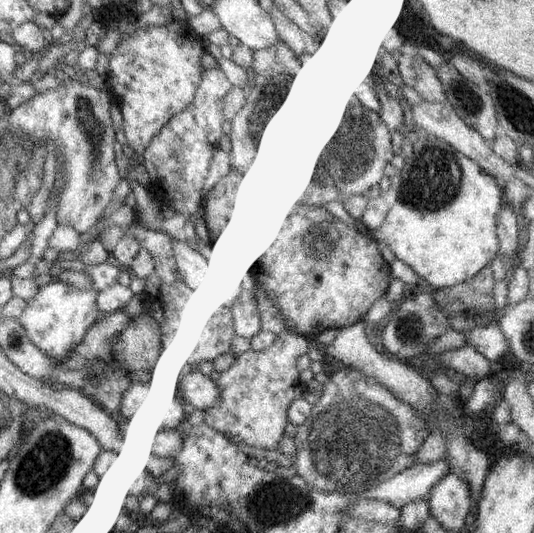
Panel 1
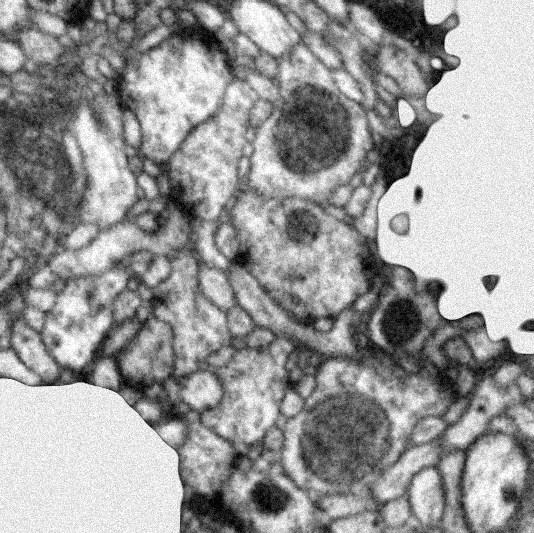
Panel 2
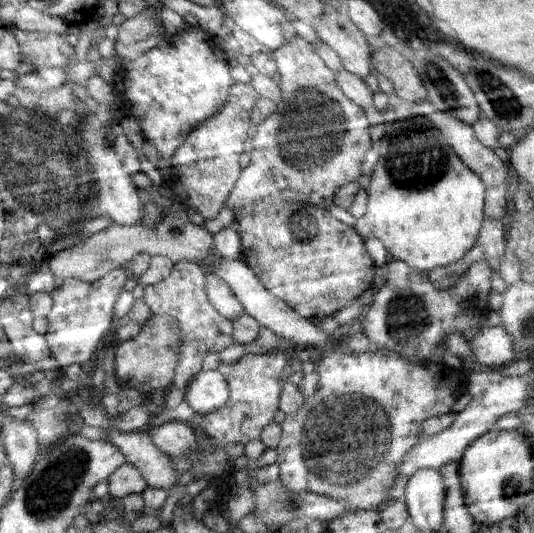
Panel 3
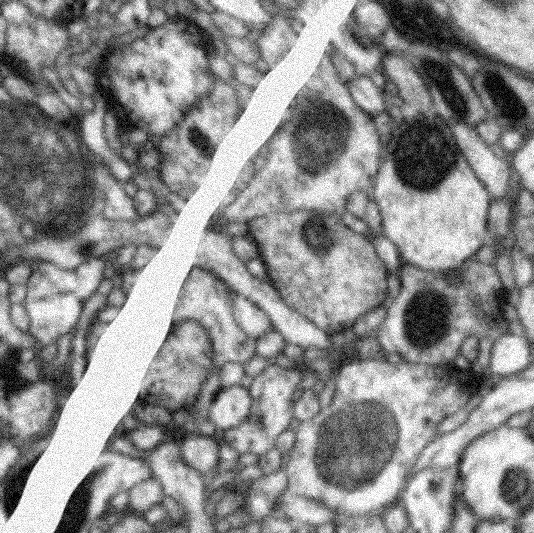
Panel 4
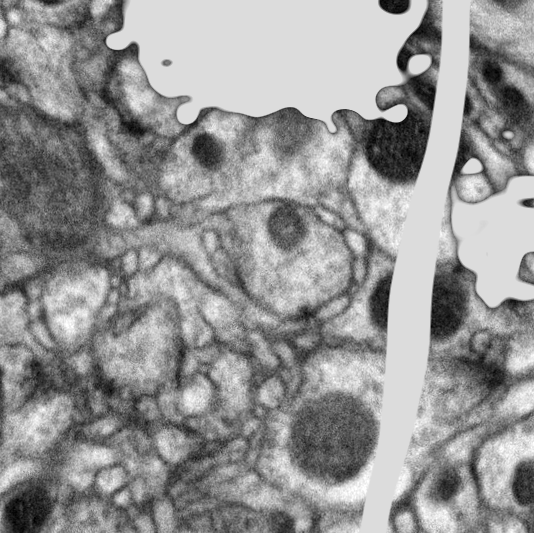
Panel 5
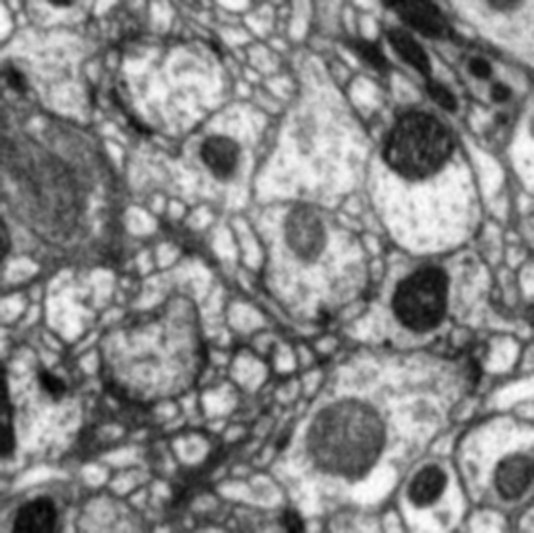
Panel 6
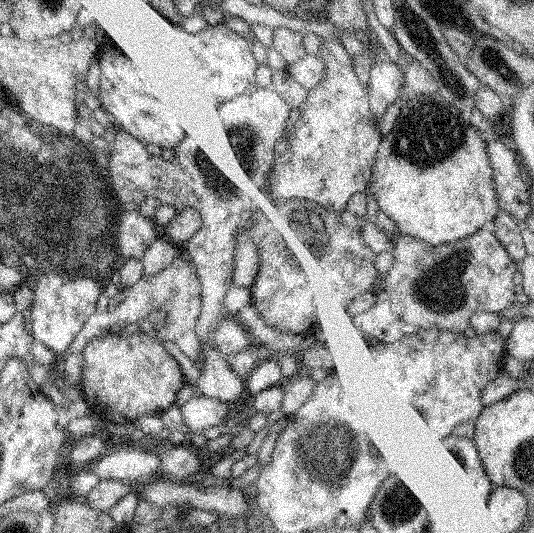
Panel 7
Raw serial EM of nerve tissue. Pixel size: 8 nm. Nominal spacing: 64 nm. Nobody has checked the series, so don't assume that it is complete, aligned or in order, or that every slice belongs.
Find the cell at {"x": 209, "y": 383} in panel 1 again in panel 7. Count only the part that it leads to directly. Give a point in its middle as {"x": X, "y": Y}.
{"x": 200, "y": 412}

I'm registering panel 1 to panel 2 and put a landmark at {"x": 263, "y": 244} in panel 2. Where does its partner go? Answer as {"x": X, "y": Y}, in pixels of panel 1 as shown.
{"x": 281, "y": 253}

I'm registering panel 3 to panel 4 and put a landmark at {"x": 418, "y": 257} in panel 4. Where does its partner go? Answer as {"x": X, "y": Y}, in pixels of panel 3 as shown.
{"x": 407, "y": 251}

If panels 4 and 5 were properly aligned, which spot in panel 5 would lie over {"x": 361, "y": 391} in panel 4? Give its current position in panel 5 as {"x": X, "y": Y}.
{"x": 330, "y": 381}

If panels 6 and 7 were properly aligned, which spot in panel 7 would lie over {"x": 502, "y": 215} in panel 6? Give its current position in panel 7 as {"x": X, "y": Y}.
{"x": 518, "y": 203}

